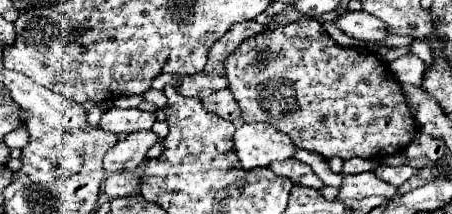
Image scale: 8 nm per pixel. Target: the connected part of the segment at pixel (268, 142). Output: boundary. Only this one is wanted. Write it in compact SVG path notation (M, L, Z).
M241 124L233 136L235 152L245 170L269 166L275 160L287 160L295 154L295 144L271 124Z

